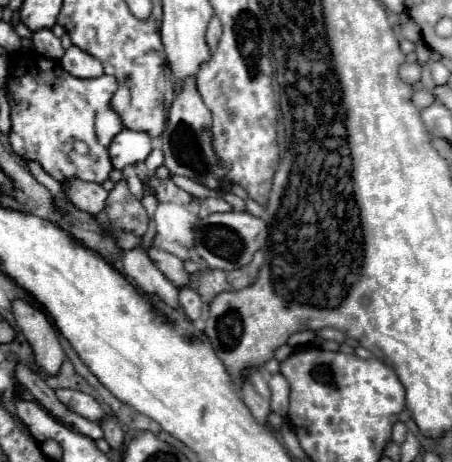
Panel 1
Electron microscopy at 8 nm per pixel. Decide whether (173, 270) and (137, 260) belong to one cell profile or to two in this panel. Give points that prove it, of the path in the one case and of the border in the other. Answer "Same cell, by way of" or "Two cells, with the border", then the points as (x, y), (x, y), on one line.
Two cells, with the border (155, 244), (145, 248), (147, 256), (179, 288)

